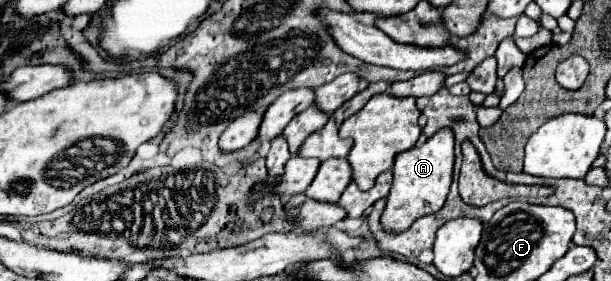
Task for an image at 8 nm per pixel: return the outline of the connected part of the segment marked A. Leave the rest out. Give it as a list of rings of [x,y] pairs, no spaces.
[[[451,129],[437,131],[421,147],[413,147],[407,153],[395,157],[393,167],[393,185],[387,197],[387,207],[381,215],[381,227],[387,233],[403,233],[413,225],[415,219],[439,211],[447,199],[451,175],[453,175],[453,133]]]

